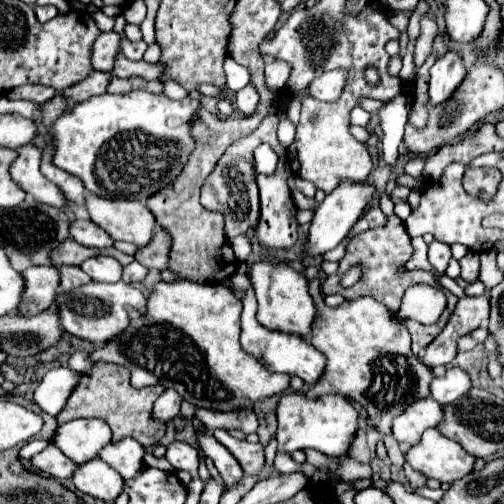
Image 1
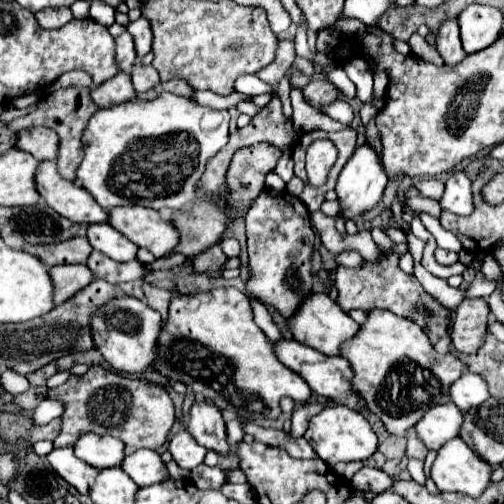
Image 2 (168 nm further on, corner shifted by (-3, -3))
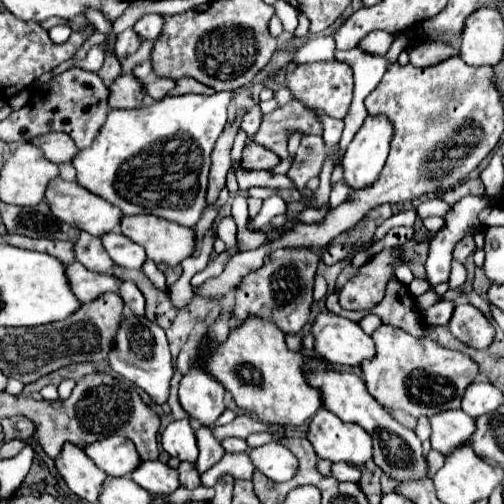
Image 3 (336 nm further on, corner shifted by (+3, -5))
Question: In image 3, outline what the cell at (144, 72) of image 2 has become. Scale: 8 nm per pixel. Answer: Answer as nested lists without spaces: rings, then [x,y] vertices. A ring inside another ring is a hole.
[[[155,77],[151,81],[143,81],[143,89],[149,97],[153,99],[163,99],[167,95],[167,91],[173,89],[173,81],[165,79],[165,77]]]

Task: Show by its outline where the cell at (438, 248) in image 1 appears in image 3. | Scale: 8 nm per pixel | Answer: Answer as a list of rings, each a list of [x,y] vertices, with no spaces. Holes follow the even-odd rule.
[[[467,195],[463,199],[459,199],[457,203],[451,205],[451,209],[447,211],[445,215],[445,227],[437,231],[437,235],[431,239],[429,243],[429,257],[425,261],[425,269],[427,269],[427,279],[431,285],[439,285],[443,281],[449,279],[449,267],[451,267],[451,261],[453,261],[453,249],[455,245],[467,237],[467,235],[473,235],[475,229],[481,225],[479,221],[479,213],[489,205],[489,199],[483,197],[483,195]]]

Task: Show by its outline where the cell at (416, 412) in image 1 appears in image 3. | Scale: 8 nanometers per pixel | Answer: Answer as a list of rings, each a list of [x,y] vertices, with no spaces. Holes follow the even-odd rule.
[[[461,409],[437,413],[431,417],[431,447],[447,455],[459,445],[465,445],[471,433],[475,431],[475,419],[463,413]]]

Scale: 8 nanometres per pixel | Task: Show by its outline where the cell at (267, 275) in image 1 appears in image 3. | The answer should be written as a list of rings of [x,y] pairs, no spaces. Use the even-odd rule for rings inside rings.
[[[317,313],[311,325],[311,335],[315,337],[315,353],[335,365],[359,365],[363,359],[371,359],[375,355],[373,339],[363,333],[359,323],[335,313]]]

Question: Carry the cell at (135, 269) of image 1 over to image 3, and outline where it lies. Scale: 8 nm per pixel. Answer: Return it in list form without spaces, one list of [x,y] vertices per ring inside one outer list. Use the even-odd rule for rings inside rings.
[[[127,281],[121,283],[119,295],[123,297],[125,307],[127,307],[131,313],[135,313],[135,315],[143,315],[143,313],[145,313],[145,299],[143,299],[143,295],[141,295],[141,291],[137,289],[135,283],[127,283]]]

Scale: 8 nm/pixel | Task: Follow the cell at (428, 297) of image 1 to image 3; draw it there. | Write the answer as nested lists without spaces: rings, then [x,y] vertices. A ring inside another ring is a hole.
[[[381,325],[373,331],[373,341],[377,357],[371,361],[361,361],[361,377],[367,391],[381,401],[383,409],[401,409],[413,417],[431,417],[447,409],[459,409],[465,387],[477,375],[477,363],[471,361],[461,351],[451,351],[441,347],[429,337],[415,339],[403,329]]]

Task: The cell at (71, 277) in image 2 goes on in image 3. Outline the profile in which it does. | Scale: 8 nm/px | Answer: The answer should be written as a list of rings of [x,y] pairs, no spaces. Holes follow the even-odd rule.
[[[73,263],[65,269],[67,277],[69,277],[69,285],[73,289],[73,295],[81,301],[93,301],[97,299],[101,293],[107,291],[117,291],[119,289],[119,279],[113,275],[101,275],[101,273],[93,273],[89,269],[85,269],[81,263]]]

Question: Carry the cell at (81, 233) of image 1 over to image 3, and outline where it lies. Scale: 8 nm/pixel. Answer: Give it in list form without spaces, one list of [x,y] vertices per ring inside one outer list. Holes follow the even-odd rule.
[[[119,231],[113,233],[105,233],[101,235],[101,243],[105,247],[105,251],[109,253],[109,257],[127,269],[141,269],[143,261],[147,259],[145,249],[141,249],[141,245],[133,243],[129,237],[125,237]]]

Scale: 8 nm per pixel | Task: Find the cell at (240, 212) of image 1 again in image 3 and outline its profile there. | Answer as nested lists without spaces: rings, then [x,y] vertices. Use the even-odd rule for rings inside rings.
[[[251,143],[251,145],[247,145],[247,147],[243,149],[241,167],[243,167],[245,171],[273,169],[273,167],[275,167],[279,161],[281,161],[281,159],[279,159],[279,157],[277,157],[273,151],[265,149],[265,147],[261,147],[261,145],[255,145],[255,143]]]

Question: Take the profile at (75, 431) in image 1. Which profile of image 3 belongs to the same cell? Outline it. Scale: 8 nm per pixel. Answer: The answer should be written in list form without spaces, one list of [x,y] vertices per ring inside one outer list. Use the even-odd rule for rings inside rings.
[[[119,435],[95,441],[93,445],[87,445],[83,451],[91,461],[95,461],[95,465],[101,471],[113,477],[127,475],[139,465],[135,445]]]

